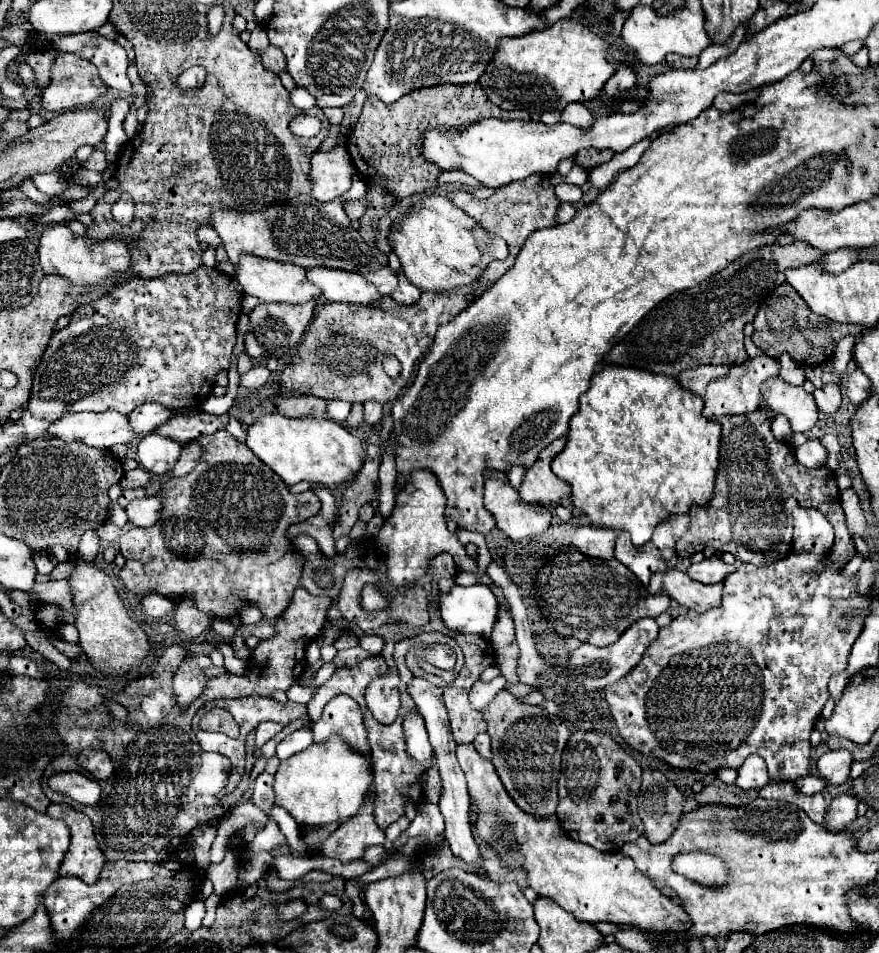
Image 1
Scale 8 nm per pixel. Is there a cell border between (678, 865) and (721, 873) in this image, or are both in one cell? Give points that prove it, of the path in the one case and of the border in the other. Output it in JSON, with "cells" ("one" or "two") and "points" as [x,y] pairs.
{"cells":"one","points":[[700,866]]}

